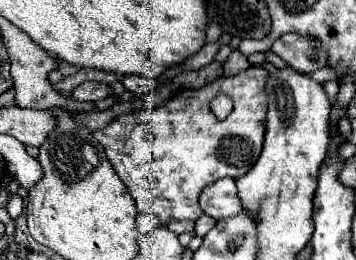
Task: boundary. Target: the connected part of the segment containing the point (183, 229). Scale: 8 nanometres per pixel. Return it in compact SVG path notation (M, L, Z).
M170 220L167 223L167 227L176 233L177 235L180 235L182 233L187 233L187 232L194 232L195 231L195 224L193 221L189 220Z

